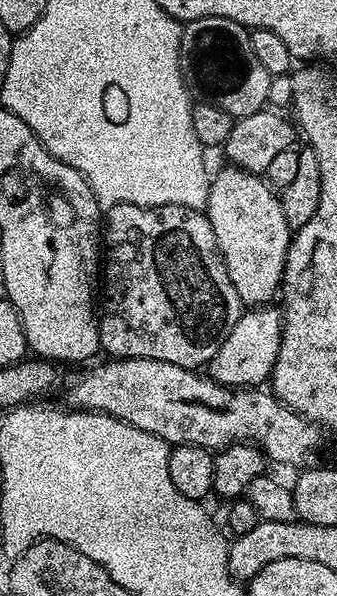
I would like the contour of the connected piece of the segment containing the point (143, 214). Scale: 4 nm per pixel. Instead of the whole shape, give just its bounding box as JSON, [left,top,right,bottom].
[98,204,241,370]

